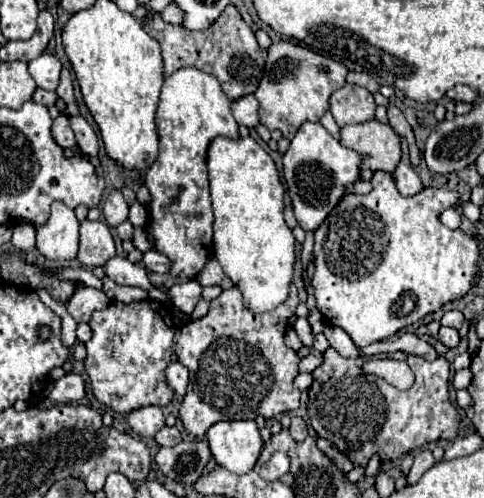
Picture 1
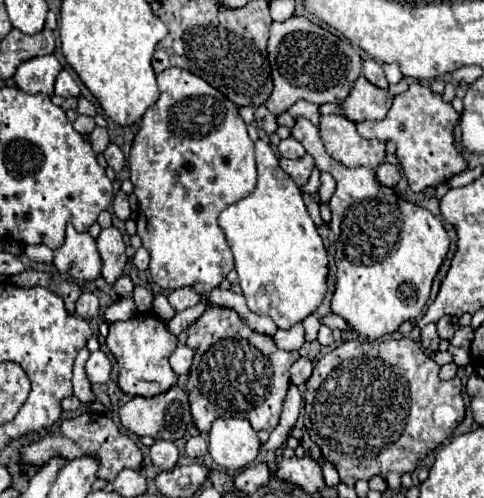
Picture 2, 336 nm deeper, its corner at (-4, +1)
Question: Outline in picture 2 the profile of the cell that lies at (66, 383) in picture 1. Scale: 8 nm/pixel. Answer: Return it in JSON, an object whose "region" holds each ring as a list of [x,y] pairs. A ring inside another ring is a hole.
{"region":[[[92,352],[88,362],[86,362],[86,376],[90,380],[90,384],[104,384],[110,378],[112,372],[112,364],[108,360],[108,356],[104,352]]]}

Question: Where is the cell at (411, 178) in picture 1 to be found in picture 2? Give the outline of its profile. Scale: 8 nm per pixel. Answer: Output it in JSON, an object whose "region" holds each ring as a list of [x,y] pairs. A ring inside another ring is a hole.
{"region":[[[384,162],[384,164],[376,170],[376,178],[378,178],[378,182],[380,182],[382,186],[390,186],[390,188],[392,188],[392,186],[396,186],[398,180],[400,180],[400,170],[398,170],[398,166]]]}

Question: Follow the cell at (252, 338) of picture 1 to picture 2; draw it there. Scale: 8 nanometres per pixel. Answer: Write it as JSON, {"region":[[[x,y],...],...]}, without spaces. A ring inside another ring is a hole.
{"region":[[[208,306],[204,314],[188,328],[188,342],[194,348],[194,362],[188,376],[188,400],[194,424],[200,432],[208,432],[216,418],[244,418],[254,430],[274,430],[280,422],[282,404],[290,386],[290,366],[298,360],[298,352],[278,350],[272,336],[254,332],[232,308]]]}

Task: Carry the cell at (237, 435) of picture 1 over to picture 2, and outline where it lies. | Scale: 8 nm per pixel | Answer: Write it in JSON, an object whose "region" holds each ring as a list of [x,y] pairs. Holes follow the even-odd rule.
{"region":[[[218,418],[210,430],[210,456],[228,470],[240,470],[258,456],[260,440],[256,430],[244,418]]]}

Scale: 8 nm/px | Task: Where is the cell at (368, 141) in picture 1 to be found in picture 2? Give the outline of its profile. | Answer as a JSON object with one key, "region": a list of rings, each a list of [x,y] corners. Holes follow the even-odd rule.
{"region":[[[322,116],[320,134],[328,154],[348,168],[366,166],[376,170],[386,158],[386,146],[380,140],[366,140],[358,134],[356,124],[340,116]]]}

